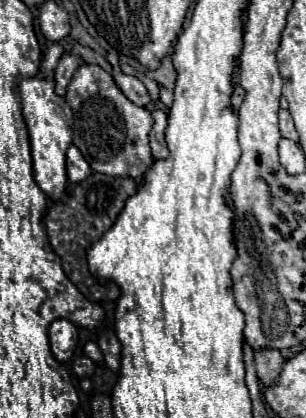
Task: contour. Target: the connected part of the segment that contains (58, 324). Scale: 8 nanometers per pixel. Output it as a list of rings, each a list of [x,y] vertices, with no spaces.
[[[54,320],[48,328],[52,354],[58,362],[70,360],[76,344],[78,344],[78,330],[70,320]]]

